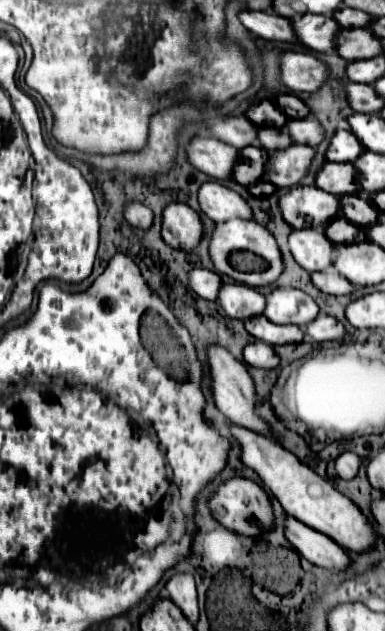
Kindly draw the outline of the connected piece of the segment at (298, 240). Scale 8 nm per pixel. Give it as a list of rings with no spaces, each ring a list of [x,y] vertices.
[[[324,228],[294,230],[288,238],[288,246],[296,262],[308,272],[322,272],[334,264],[336,244],[328,240]]]

